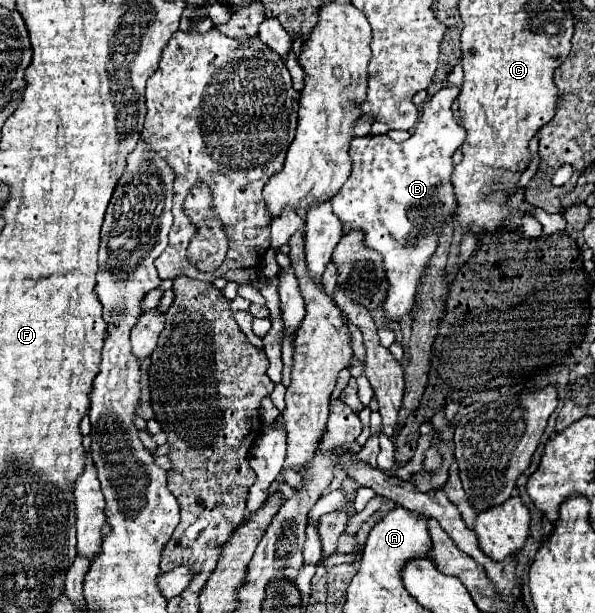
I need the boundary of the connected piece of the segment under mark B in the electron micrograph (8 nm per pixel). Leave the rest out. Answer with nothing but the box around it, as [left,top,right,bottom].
[331,88,465,322]

